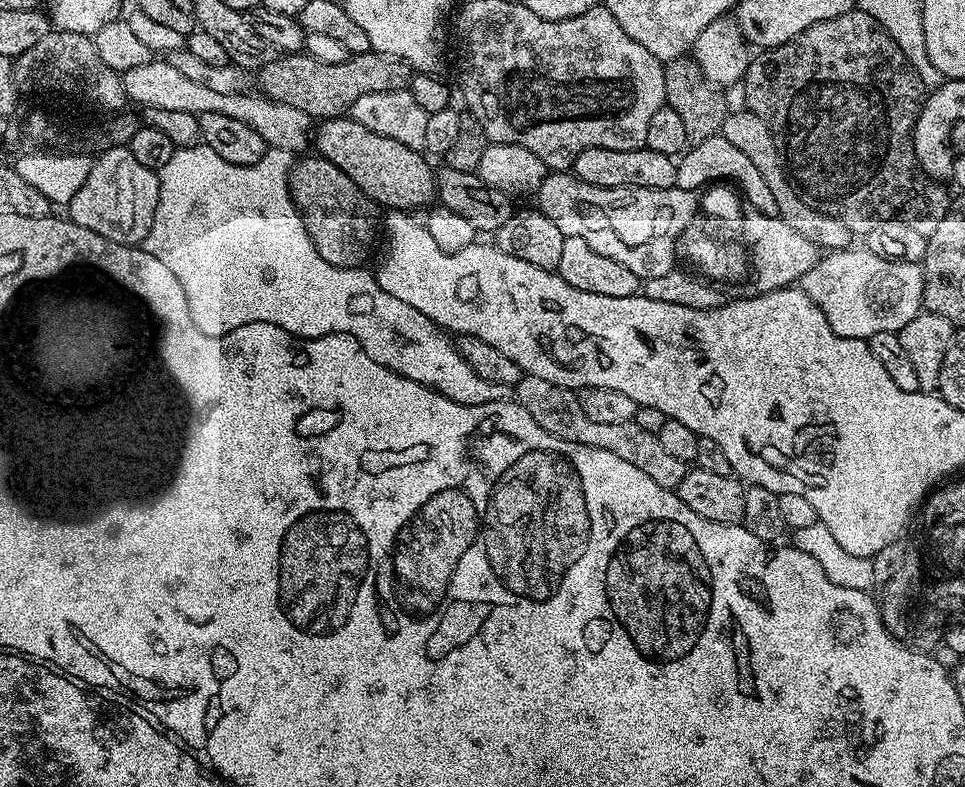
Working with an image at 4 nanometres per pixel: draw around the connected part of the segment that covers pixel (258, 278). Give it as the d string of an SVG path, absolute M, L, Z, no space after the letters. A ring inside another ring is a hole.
M207 146L177 148L176 153L170 158L170 162L166 162L166 166L162 166L158 170L160 177L158 210L154 214L152 229L149 230L148 237L143 242L144 251L153 252L165 266L170 266L174 278L178 278L178 282L182 282L182 290L186 290L190 314L202 330L202 334L227 336L228 333L236 332L248 324L270 323L303 341L318 340L321 336L353 336L366 350L366 354L370 354L370 358L384 356L384 352L388 352L388 344L392 344L392 356L396 356L396 360L404 360L404 368L408 368L408 356L404 356L404 352L400 352L400 344L404 344L404 348L408 348L408 336L404 336L404 340L400 340L400 336L396 336L396 328L392 328L392 324L384 324L384 320L396 320L396 312L384 312L384 308L376 308L376 300L388 300L388 294L386 294L386 290L382 290L375 275L371 271L368 273L368 270L330 266L330 262L326 262L326 258L322 258L322 254L318 254L304 225L304 219L296 209L296 203L292 201L288 177L292 175L293 163L293 153L286 151L285 148L269 148L263 159L250 166L234 166L230 162L226 162L226 158L218 158L218 154L214 154L214 150L210 150Z

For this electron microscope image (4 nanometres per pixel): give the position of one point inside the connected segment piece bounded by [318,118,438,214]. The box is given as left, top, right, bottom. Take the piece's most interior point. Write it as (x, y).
(389, 173)

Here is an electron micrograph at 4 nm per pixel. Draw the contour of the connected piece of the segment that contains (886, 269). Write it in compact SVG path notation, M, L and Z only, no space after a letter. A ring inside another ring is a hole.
M867 250L831 252L824 254L829 256L821 255L798 284L840 336L867 341L874 334L898 334L906 322L920 315L924 303L924 269L919 263L887 260Z

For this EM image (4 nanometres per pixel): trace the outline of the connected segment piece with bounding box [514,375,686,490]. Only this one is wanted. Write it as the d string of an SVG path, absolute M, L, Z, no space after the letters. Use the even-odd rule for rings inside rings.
M525 375L519 384L515 385L515 399L520 407L524 408L530 418L542 430L550 434L560 436L564 440L573 440L576 444L589 444L591 448L598 450L610 450L610 454L616 454L622 458L622 462L630 462L630 466L636 466L647 476L652 476L654 482L665 485L667 489L675 489L676 483L684 476L686 471L685 461L674 458L667 453L657 441L656 434L647 433L635 422L590 422L584 416L577 413L575 407L564 405L561 389L555 384L539 380L537 376Z

